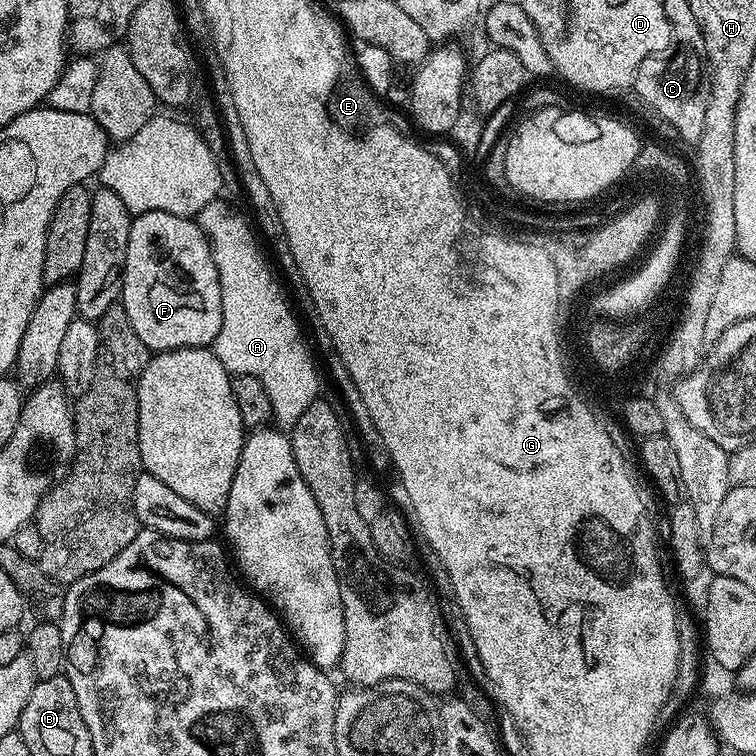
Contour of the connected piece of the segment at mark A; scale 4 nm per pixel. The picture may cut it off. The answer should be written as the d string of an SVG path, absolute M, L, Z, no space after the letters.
M217 198L202 207L198 223L212 247L222 290L222 330L218 330L214 345L216 357L232 376L258 378L266 386L266 394L270 394L275 423L291 426L311 404L317 403L320 392L320 376L304 345L300 324L256 241L250 220L248 225L242 213L235 212L224 198Z

